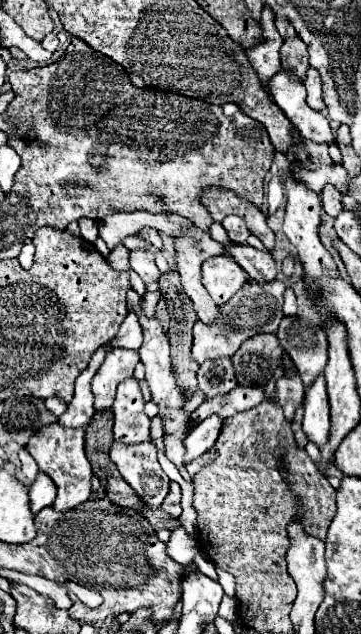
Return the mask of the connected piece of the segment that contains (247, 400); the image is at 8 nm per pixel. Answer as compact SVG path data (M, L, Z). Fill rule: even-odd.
M239 385L233 391L219 395L215 399L209 399L201 407L197 407L197 411L193 411L195 425L201 419L209 417L211 413L219 413L219 417L231 417L253 405L259 405L261 401L263 401L263 387L241 387Z

